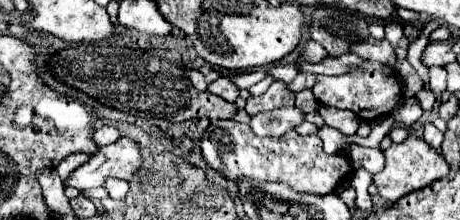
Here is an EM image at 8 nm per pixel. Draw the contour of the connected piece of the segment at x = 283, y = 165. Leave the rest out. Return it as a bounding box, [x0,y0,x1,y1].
[201,120,351,194]

